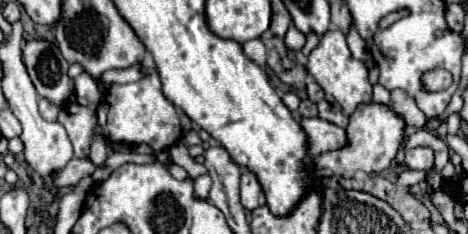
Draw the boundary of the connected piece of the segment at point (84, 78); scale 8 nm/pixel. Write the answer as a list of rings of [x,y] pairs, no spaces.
[[[85,72],[75,78],[75,92],[77,92],[77,96],[85,96],[89,100],[91,108],[95,108],[97,102],[99,102],[99,98],[101,98],[97,82],[89,74],[85,74]]]

